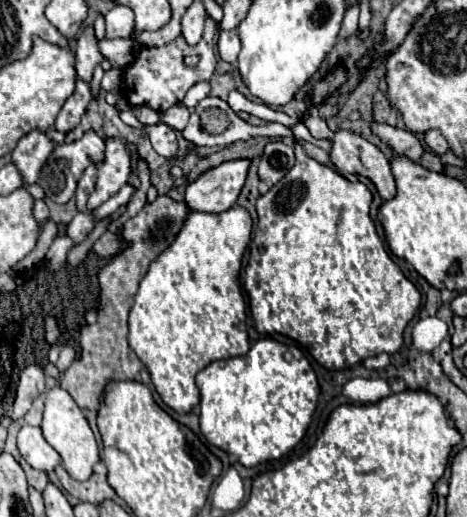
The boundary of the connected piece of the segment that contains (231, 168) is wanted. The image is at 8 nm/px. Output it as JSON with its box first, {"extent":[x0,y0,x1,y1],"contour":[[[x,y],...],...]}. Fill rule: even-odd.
{"extent":[186,159,250,213],"contour":[[[250,159],[224,161],[204,171],[196,181],[186,187],[186,203],[192,211],[222,213],[228,211],[246,181]]]}

